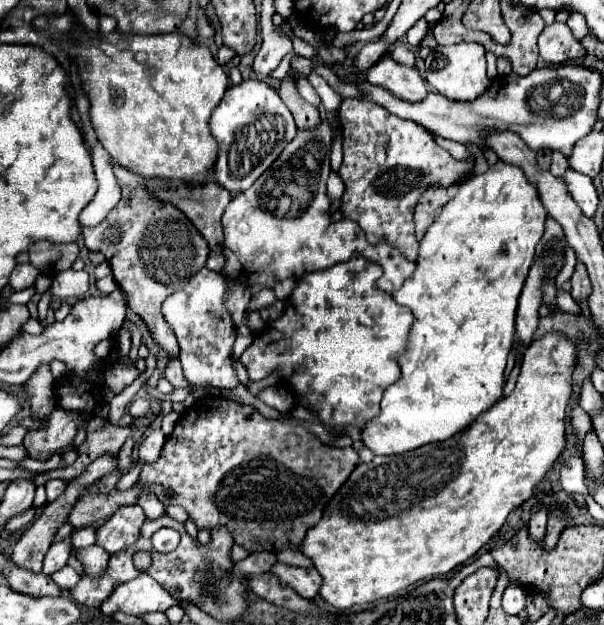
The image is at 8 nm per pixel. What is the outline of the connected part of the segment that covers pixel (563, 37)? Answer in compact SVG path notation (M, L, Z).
M553 22L551 26L545 26L545 30L539 36L539 54L545 62L557 64L585 56L585 48L571 34L567 24Z

